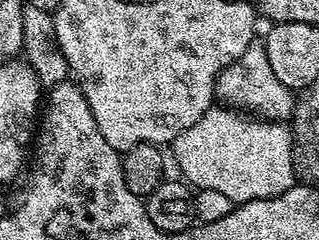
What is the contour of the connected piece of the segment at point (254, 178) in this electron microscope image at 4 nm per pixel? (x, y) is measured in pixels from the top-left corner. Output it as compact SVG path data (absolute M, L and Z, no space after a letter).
M214 106L194 126L172 141L180 175L194 189L218 190L236 204L269 200L296 185L293 139L281 122L268 121L242 111Z

